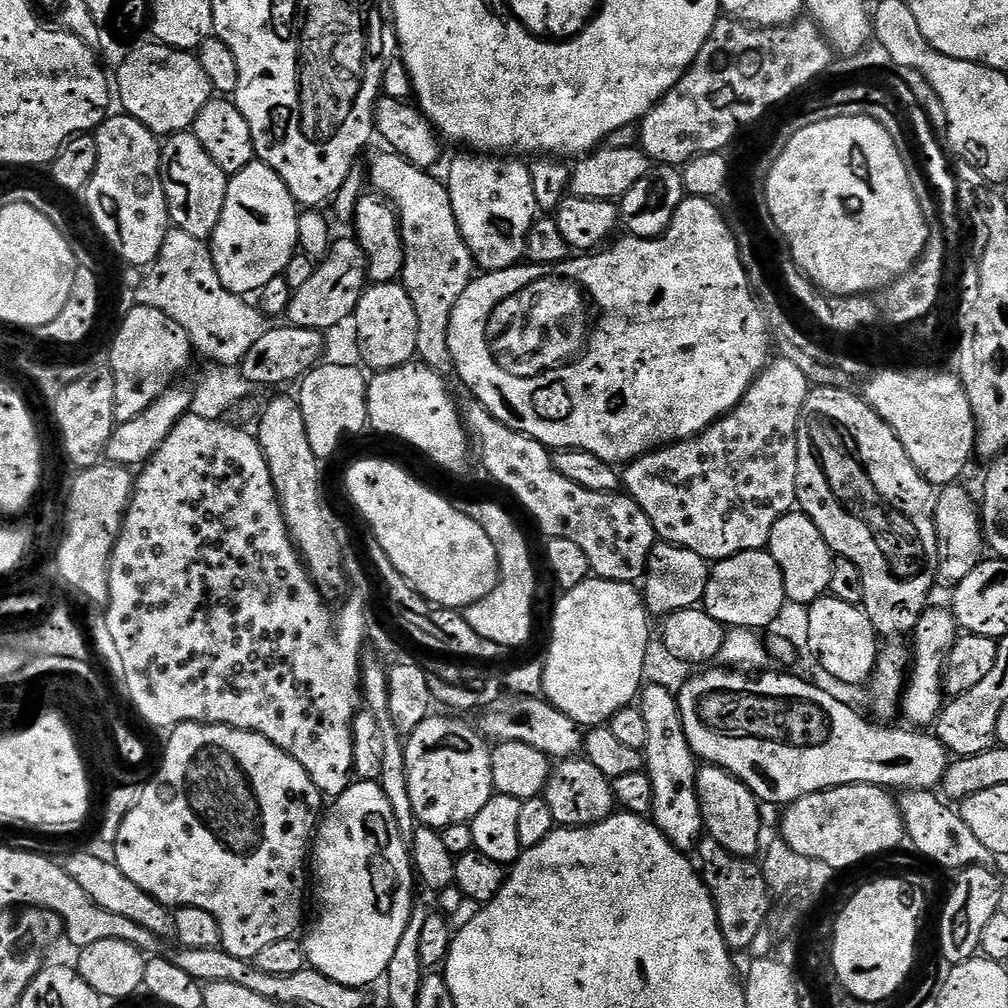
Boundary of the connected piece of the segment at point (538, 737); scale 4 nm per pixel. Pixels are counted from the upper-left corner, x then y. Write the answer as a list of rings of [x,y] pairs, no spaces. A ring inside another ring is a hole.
[[[535,696],[516,698],[508,702],[505,708],[490,709],[481,718],[480,724],[479,727],[485,737],[496,742],[526,742],[526,746],[542,750],[542,754],[556,762],[579,757],[584,746],[585,733],[581,725],[573,722],[566,714],[562,714],[562,710],[549,704],[547,699]]]

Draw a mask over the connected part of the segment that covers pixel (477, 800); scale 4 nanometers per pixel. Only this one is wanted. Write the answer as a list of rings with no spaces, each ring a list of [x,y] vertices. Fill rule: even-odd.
[[[439,714],[427,716],[422,726],[418,726],[418,730],[407,736],[404,744],[406,782],[409,786],[410,805],[413,806],[416,823],[437,830],[471,822],[478,814],[478,810],[482,810],[482,806],[486,806],[486,802],[490,802],[490,798],[494,795],[492,748],[489,741],[475,727],[472,729],[466,721],[455,720],[452,717],[455,715],[452,714],[444,715],[448,716],[439,716]]]

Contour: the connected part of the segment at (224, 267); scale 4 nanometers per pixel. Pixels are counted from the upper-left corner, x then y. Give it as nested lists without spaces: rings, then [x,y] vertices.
[[[253,159],[242,171],[231,173],[226,190],[226,202],[222,206],[222,218],[218,218],[218,226],[210,237],[212,261],[218,270],[218,278],[222,278],[222,286],[235,296],[251,297],[258,294],[270,282],[270,278],[283,276],[292,256],[298,252],[298,218],[301,209],[296,199],[290,194],[286,182],[278,178],[270,166],[258,159]]]

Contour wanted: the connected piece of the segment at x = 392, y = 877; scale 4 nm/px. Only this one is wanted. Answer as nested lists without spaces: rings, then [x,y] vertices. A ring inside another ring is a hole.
[[[377,781],[353,782],[331,804],[332,809],[323,813],[310,848],[314,896],[316,892],[316,921],[308,937],[303,937],[302,943],[308,964],[326,974],[326,978],[342,982],[342,986],[367,989],[368,984],[376,980],[376,968],[380,974],[386,972],[388,963],[402,941],[403,931],[410,922],[414,903],[412,857],[409,845],[399,833],[394,810]]]

